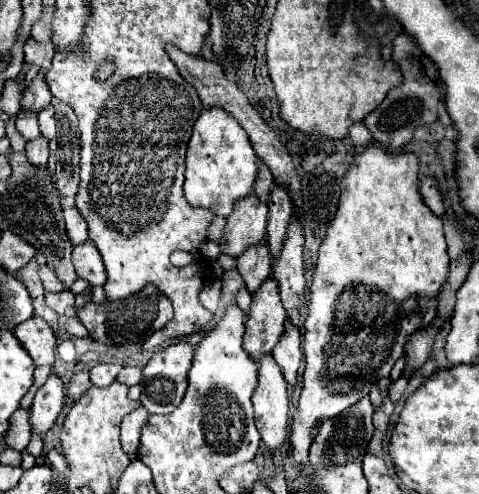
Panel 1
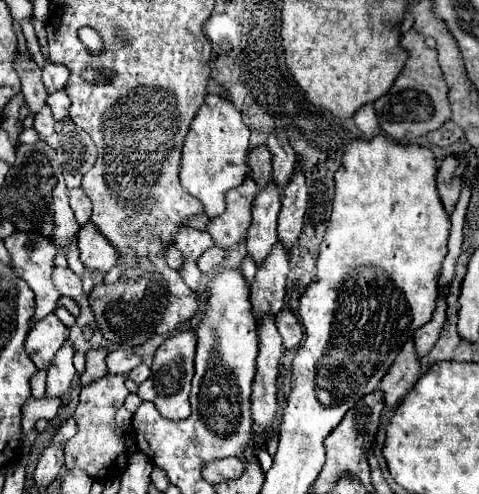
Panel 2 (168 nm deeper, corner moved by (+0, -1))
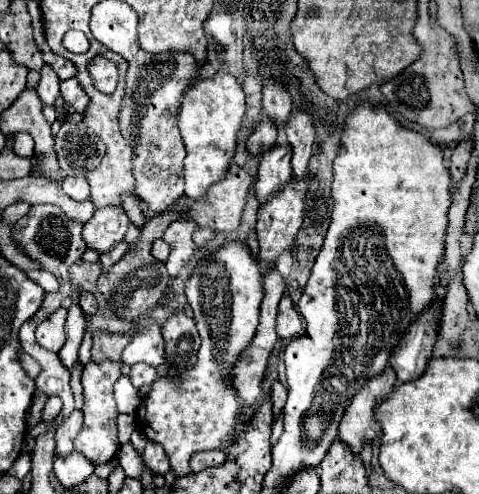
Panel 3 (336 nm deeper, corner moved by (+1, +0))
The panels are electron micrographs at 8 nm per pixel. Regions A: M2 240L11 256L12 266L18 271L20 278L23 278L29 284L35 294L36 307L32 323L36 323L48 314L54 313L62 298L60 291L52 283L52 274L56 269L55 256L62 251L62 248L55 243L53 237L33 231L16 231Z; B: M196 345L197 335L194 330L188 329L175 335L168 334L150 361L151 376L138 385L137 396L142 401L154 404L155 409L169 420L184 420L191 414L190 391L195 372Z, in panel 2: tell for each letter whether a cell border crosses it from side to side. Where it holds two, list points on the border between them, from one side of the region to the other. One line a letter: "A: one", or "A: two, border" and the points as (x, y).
A: one
B: one

